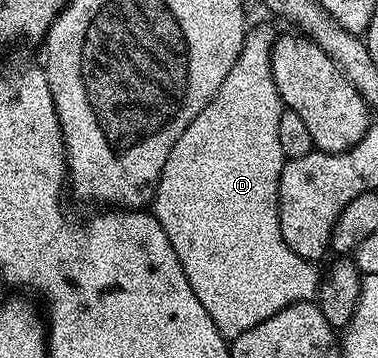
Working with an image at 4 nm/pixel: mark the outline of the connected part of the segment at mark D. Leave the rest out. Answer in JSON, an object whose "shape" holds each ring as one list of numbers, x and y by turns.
{"shape":[[261,23,258,27,250,26,246,30,243,49,239,57,235,57,235,65,231,65,231,73,223,77,223,85,219,85,213,100,201,110,199,117,195,117,195,121,191,121,191,125,187,125,187,129,183,129,179,141,175,141,167,157,167,165,163,165,157,196,153,198,151,204,151,214,159,221,159,225,163,225,163,233,167,233,167,241,171,241,171,249,175,249,179,257,179,265,183,265,183,273,187,273,187,281,191,281,191,289,195,289,195,297,199,297,199,305,207,309,207,317,215,321,219,333,226,341,238,339,243,333,247,333,247,329,255,329,255,325,267,321,267,317,275,317,275,313,287,309,293,303,303,303,318,298,319,276,317,277,317,271,313,268,316,266,290,249,287,241,283,241,283,233,279,225,279,177,283,173,287,160,283,149,279,149,279,117,283,104,281,94,278,93,275,85,275,77,271,73,273,42,278,38,278,32,273,32,273,27,269,23]]}

